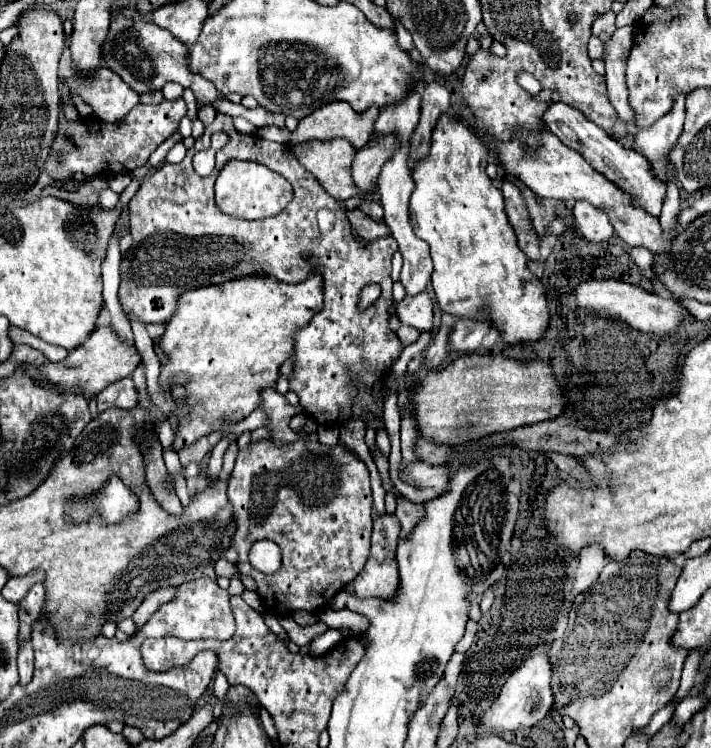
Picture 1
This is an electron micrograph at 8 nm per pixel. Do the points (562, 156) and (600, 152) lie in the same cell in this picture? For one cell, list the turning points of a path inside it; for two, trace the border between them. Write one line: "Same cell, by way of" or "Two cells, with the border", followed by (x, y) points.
Two cells, with the border (549, 131), (557, 135), (570, 149), (578, 151), (598, 173), (602, 173), (608, 181), (611, 181), (619, 190), (622, 190), (631, 198)

